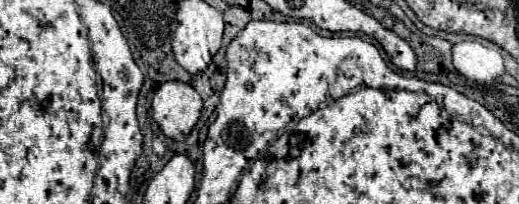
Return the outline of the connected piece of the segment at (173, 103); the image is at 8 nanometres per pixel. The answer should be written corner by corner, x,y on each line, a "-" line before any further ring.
171,80
157,88
153,96
153,120
161,132
173,140
185,140
199,120
203,100
191,84

